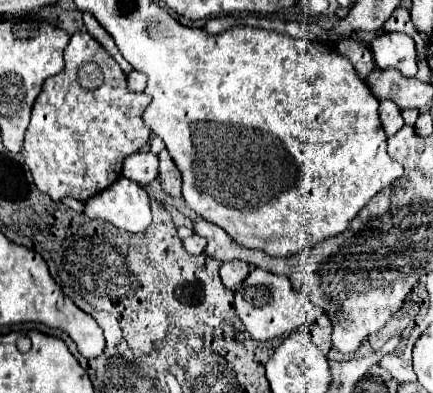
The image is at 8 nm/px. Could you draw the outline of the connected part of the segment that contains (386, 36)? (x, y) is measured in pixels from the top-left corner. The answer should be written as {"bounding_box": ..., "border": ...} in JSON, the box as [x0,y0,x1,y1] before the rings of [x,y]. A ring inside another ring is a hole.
{"bounding_box":[373,33,417,77],"border":[[[383,33],[373,43],[373,57],[379,69],[397,69],[405,77],[417,75],[415,43],[405,33]]]}

